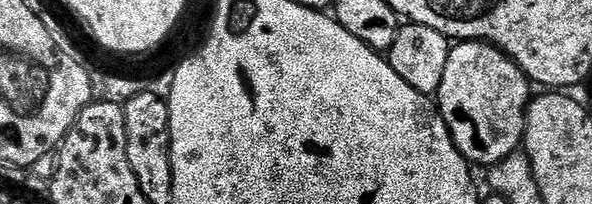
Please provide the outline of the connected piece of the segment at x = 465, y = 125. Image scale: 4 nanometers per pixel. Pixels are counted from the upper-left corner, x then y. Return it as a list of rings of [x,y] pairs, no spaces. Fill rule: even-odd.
[[[460,41],[450,49],[435,106],[466,162],[488,168],[522,149],[531,89],[529,79],[517,62],[488,42]]]

